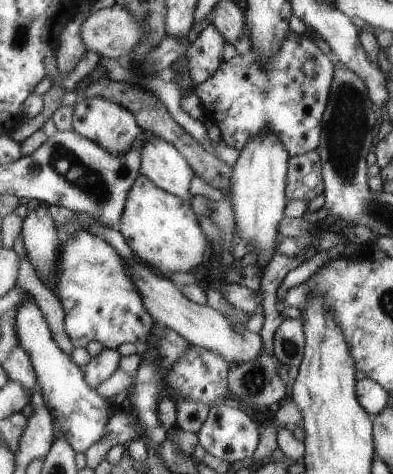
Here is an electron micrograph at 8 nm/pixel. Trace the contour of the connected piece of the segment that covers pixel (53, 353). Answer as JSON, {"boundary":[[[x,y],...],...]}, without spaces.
{"boundary":[[[35,298],[27,300],[21,306],[17,329],[20,345],[32,355],[44,396],[56,417],[56,435],[63,433],[78,453],[85,454],[97,441],[105,437],[105,424],[109,421],[106,397],[89,385],[84,368],[55,339],[51,324]]]}

